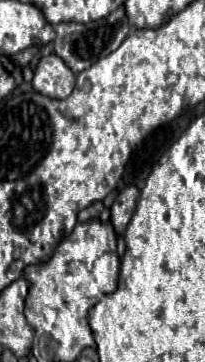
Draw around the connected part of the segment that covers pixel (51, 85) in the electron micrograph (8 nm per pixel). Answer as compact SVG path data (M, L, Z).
M55 53L43 55L35 69L33 87L47 97L67 99L75 87L75 75Z

